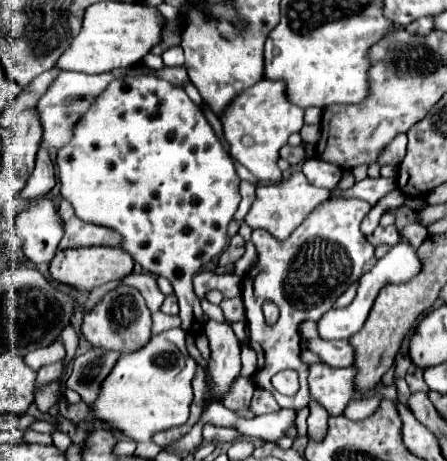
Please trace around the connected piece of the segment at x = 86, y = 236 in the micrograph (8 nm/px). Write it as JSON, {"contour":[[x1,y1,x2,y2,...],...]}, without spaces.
{"contour":[[62,199,60,215,64,219,64,237,60,247,62,249,80,249,80,247,118,247,122,237,106,227,88,225,74,215,72,205]]}

